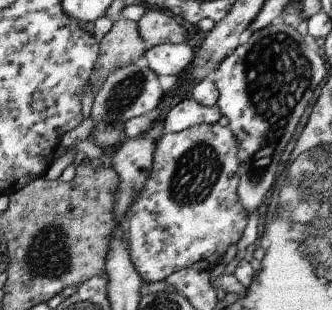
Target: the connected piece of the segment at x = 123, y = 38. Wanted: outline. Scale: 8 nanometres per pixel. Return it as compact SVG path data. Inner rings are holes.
M123 18L113 23L109 32L99 44L97 63L84 89L89 89L93 95L99 93L109 73L117 67L131 65L144 57L141 50L141 36L137 31L137 22Z

